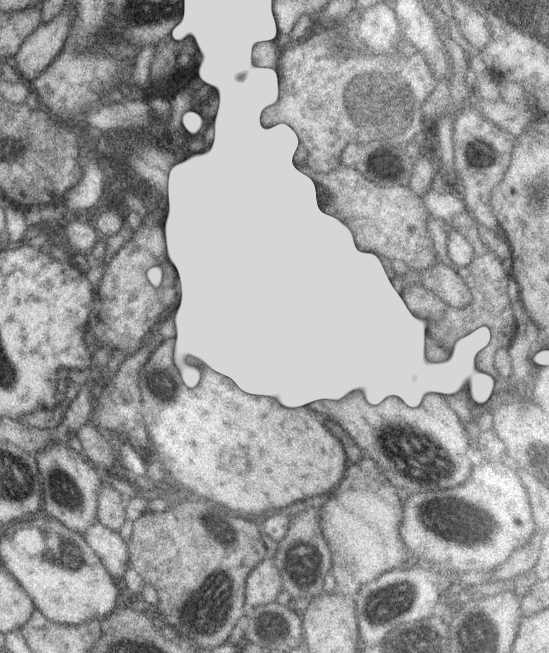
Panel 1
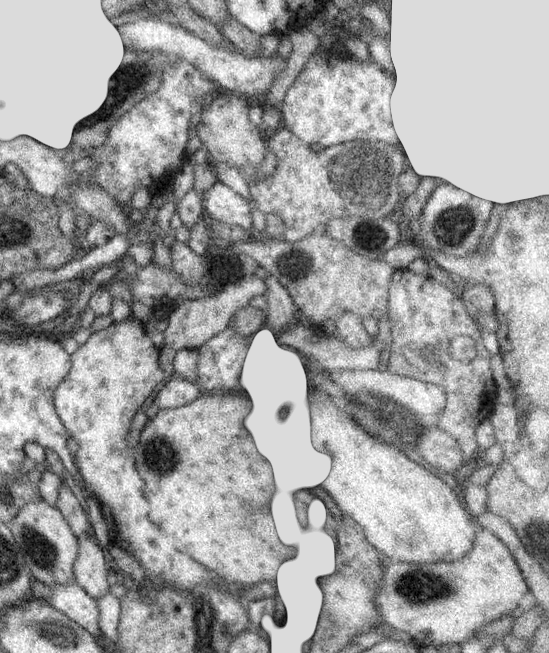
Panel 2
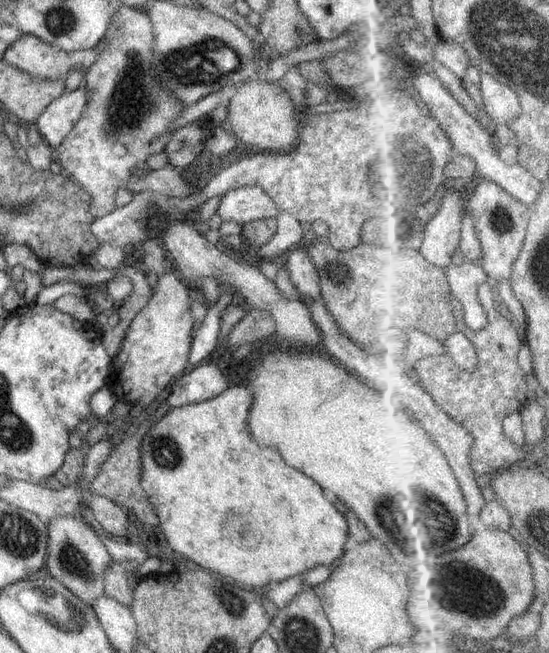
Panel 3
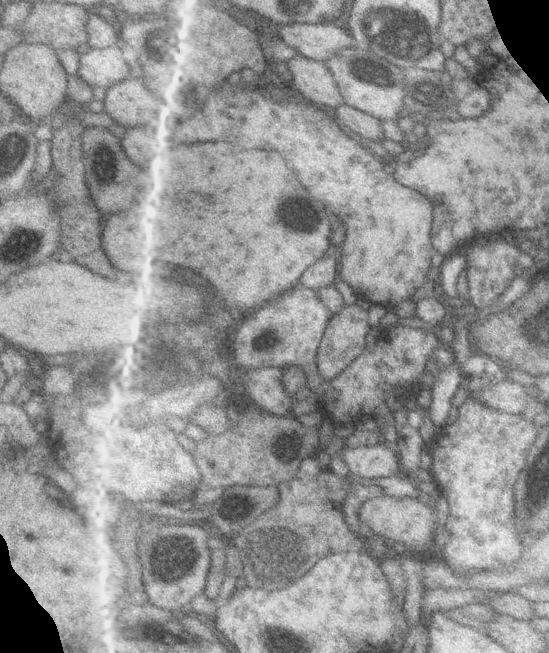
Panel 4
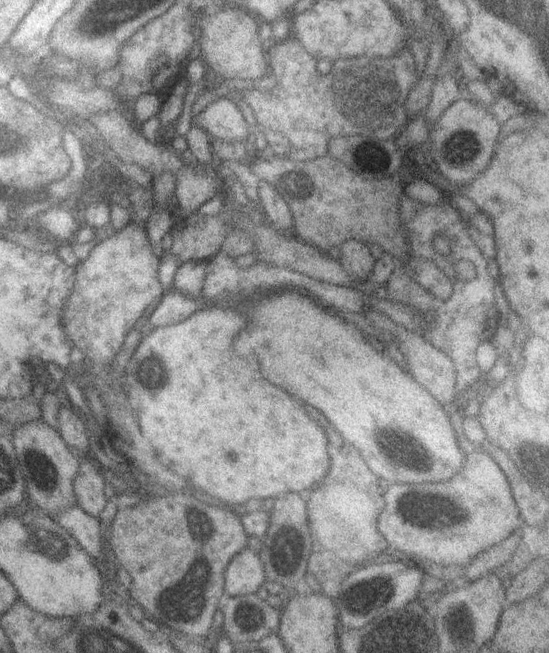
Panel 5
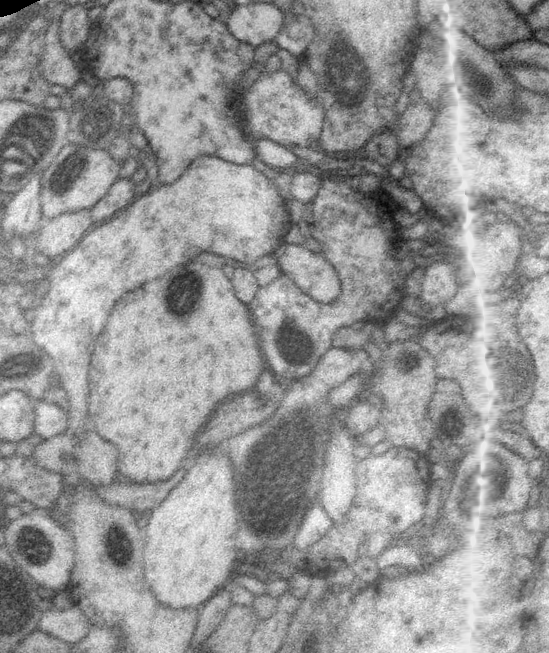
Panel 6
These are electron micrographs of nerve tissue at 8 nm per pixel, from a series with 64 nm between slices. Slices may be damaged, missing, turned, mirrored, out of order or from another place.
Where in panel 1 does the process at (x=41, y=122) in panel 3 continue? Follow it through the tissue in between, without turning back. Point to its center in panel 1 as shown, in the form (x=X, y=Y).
(x=41, y=48)

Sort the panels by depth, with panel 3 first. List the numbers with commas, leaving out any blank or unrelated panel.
3, 1, 5, 2, 4, 6

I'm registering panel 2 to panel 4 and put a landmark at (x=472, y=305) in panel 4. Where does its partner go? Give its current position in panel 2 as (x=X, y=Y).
(x=65, y=289)

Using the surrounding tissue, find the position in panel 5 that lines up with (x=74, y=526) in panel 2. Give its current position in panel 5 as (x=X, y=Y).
(x=70, y=439)

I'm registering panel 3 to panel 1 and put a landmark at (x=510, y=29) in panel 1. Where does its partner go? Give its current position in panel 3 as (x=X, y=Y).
(x=534, y=98)

